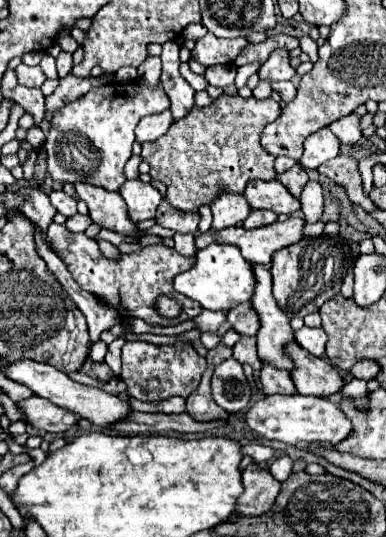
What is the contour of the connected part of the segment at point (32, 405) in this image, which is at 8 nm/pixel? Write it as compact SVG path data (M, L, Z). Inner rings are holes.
M38 395L18 401L18 409L24 413L24 423L50 433L64 433L80 419L76 413L64 411L62 407L56 407L54 403Z

